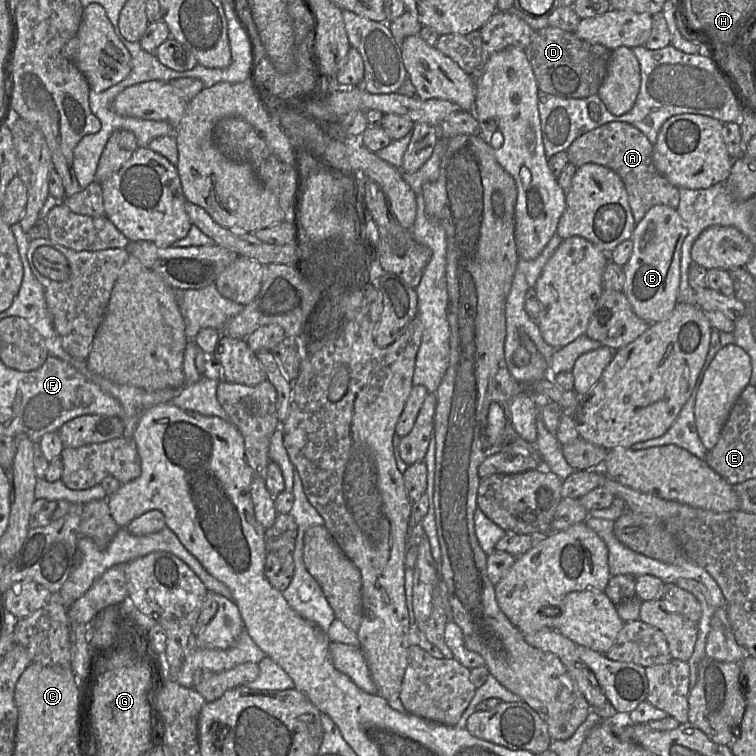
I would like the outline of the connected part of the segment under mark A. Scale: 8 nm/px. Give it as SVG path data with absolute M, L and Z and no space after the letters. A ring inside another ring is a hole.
M623 121L603 124L576 138L567 149L569 162L577 168L596 163L615 171L625 184L628 202L636 224L655 205L665 205L677 209L679 189L672 185L653 163L653 144L636 127Z

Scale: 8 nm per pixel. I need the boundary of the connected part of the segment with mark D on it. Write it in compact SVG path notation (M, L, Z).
M547 26L534 31L525 52L539 90L561 98L583 99L598 94L607 75L612 50L581 39L575 32Z

